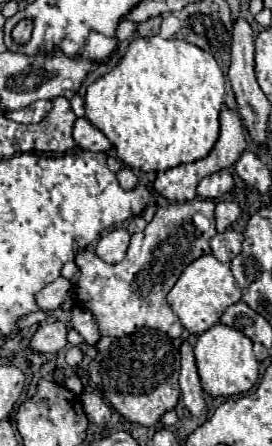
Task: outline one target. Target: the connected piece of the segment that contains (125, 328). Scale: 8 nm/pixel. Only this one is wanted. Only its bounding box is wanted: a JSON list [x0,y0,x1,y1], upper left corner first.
[75,200,215,339]

